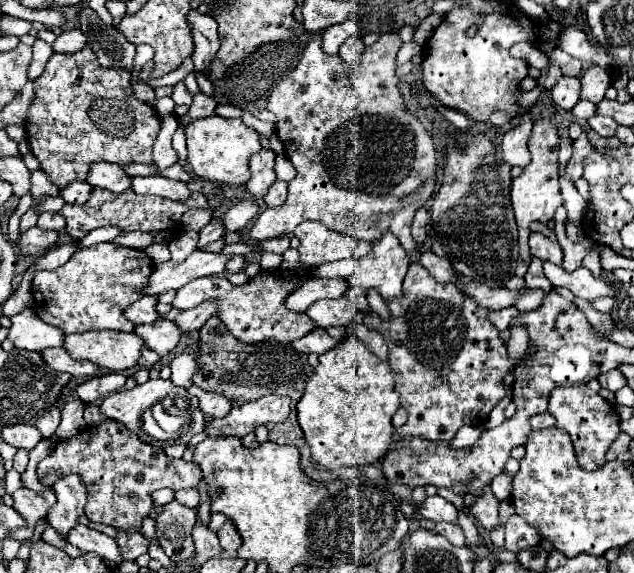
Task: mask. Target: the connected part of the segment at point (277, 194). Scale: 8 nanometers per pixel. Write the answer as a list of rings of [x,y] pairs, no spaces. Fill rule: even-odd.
[[[275,182],[265,196],[265,204],[267,204],[267,208],[277,208],[277,206],[285,204],[285,198],[287,198],[287,184]]]

